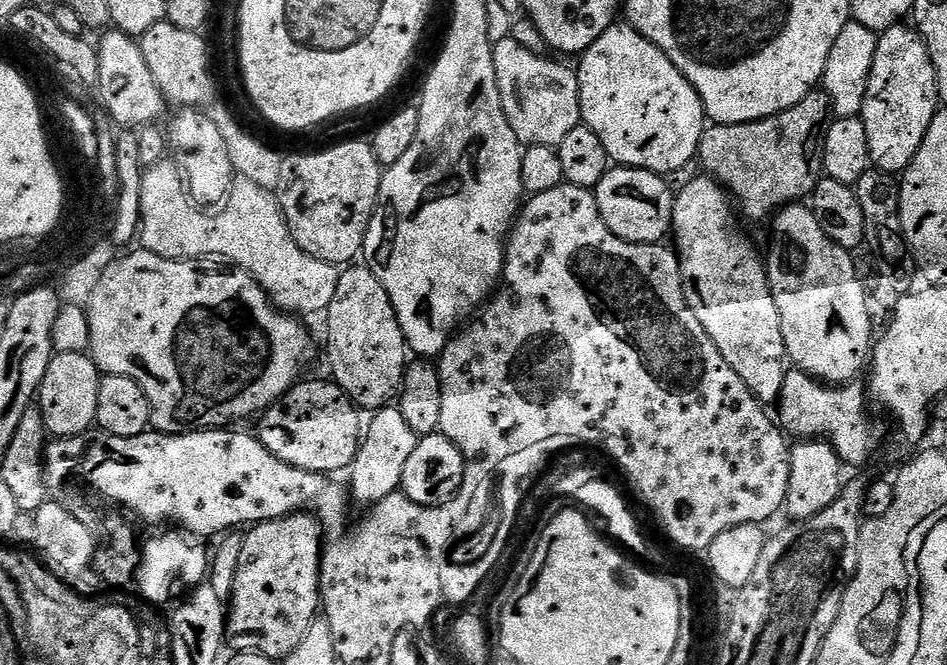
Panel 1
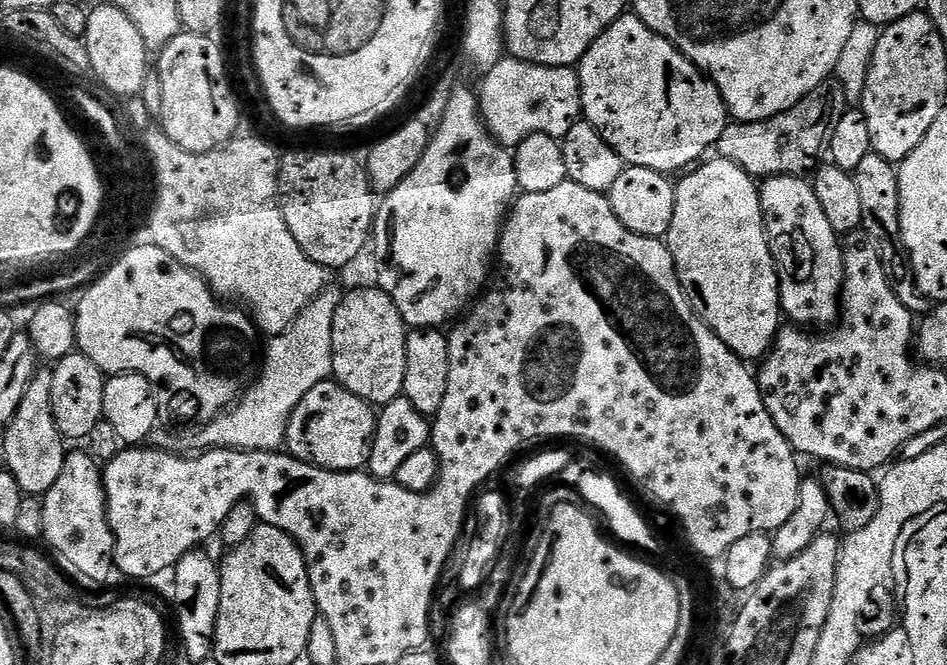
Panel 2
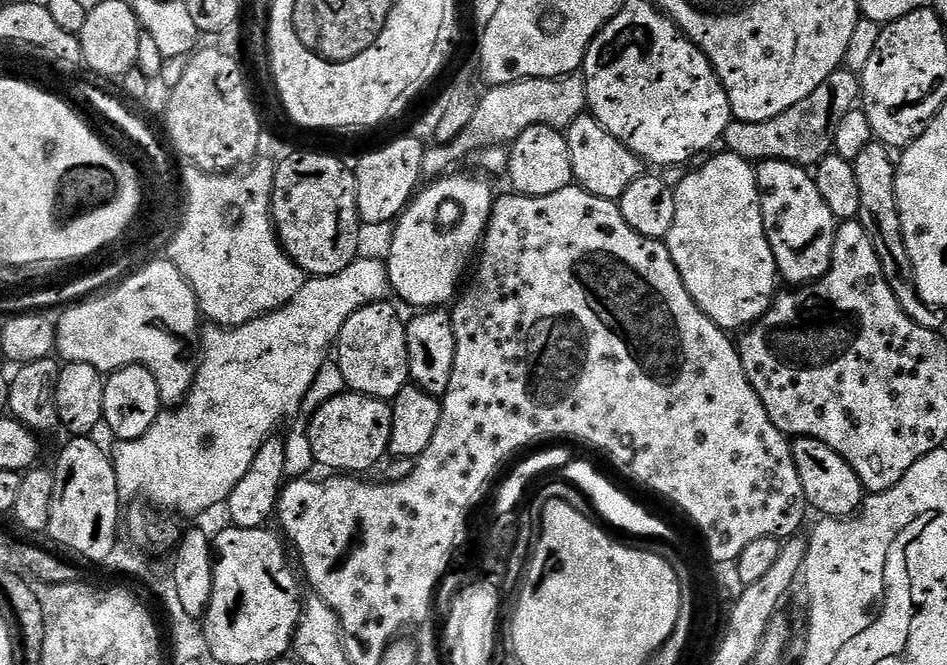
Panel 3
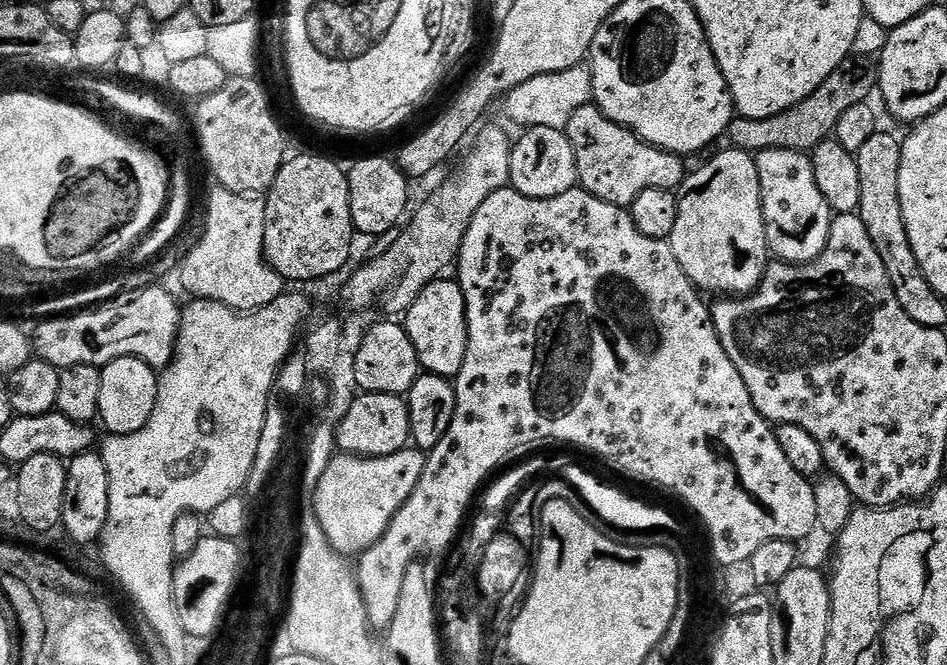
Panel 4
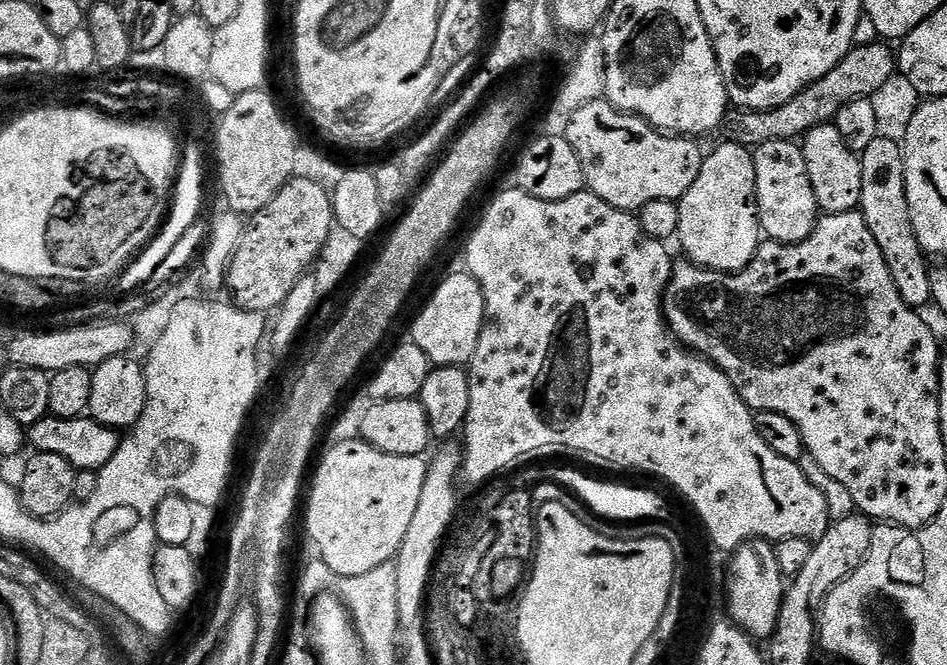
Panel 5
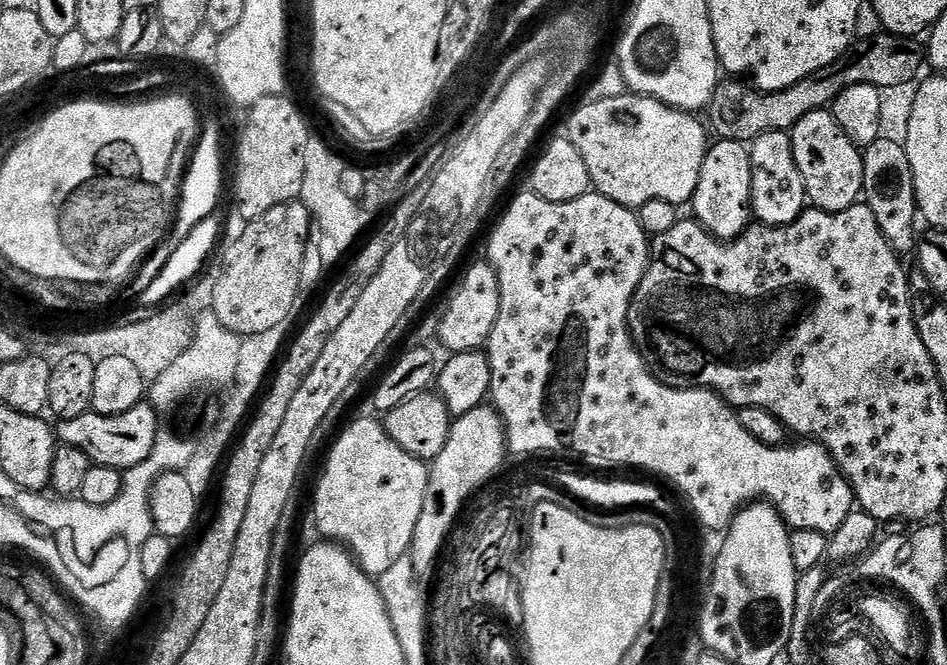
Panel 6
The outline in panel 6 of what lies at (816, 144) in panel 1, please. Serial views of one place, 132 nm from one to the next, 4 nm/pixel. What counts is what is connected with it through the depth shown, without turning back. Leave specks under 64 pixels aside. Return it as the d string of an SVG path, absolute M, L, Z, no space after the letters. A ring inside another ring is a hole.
M891 34L871 36L868 40L856 40L852 47L830 66L810 74L810 78L802 78L802 82L781 92L757 92L755 88L739 79L725 79L716 85L716 92L713 94L711 105L706 112L706 116L709 116L707 119L710 121L711 131L722 140L751 142L767 132L788 132L798 122L802 122L802 118L806 118L806 114L814 114L814 110L819 108L827 109L838 98L838 94L842 94L842 90L846 90L850 86L869 84L881 89L886 86L902 86L902 82L913 82L917 79L916 75L919 74L920 67L925 67L926 64L925 53L922 51L921 45L919 48L916 43L915 39Z

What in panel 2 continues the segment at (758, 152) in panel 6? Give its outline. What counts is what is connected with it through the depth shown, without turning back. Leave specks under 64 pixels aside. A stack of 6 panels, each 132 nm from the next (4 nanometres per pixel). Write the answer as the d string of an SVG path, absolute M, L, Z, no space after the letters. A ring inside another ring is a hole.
M769 176L759 185L760 205L764 215L764 229L770 246L770 254L776 263L780 279L780 306L785 317L793 325L832 326L840 315L840 292L844 288L844 249L841 237L830 226L822 211L822 202L812 188L812 180L804 176Z

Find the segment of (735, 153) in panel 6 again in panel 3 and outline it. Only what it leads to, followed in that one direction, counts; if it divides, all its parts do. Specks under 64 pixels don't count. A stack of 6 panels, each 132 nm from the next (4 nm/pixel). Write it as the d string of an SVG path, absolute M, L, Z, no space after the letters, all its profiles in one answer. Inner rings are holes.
M724 150L721 153L701 168L694 169L680 185L675 185L674 226L670 226L666 243L692 301L725 332L736 334L751 328L768 312L778 292L778 273L770 242L764 233L756 169L733 152Z

